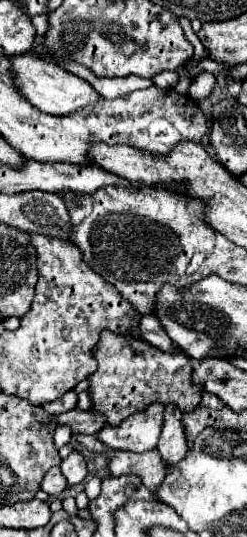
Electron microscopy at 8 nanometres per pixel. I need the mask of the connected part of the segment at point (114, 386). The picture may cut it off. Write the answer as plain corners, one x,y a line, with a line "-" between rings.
106,329
104,333
100,333
94,357
98,361
98,369
88,377
92,393
92,413
106,415
108,425
118,425
122,419
132,413
144,411
154,401
160,401
164,405
176,403
182,413
194,411
200,403
202,385
196,385
192,381
192,361
180,349
162,351
142,339
116,335

